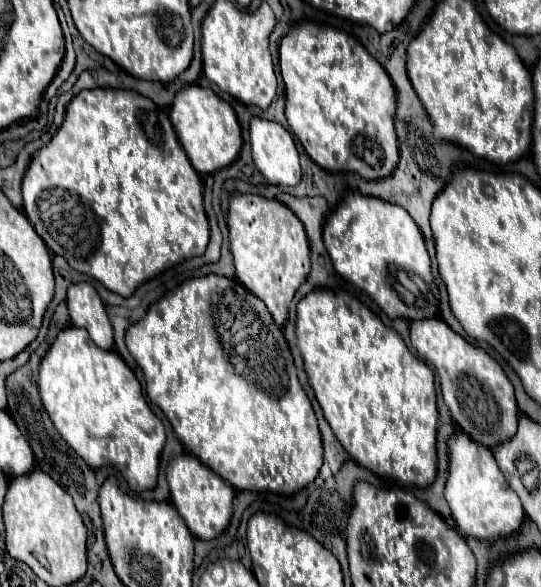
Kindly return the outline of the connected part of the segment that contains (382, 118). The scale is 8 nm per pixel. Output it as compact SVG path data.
M303 21L291 25L279 43L279 67L285 81L285 117L291 131L301 141L307 155L325 171L351 171L365 179L381 179L389 175L399 159L397 135L393 125L395 87L383 67L367 53L367 49L340 29Z

